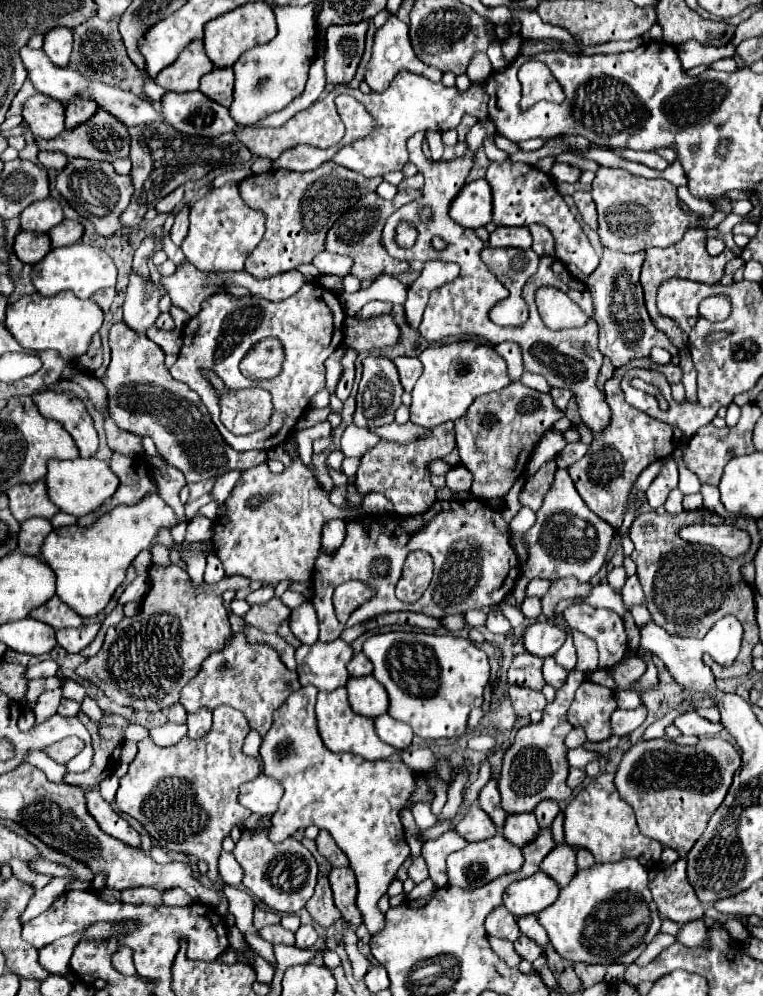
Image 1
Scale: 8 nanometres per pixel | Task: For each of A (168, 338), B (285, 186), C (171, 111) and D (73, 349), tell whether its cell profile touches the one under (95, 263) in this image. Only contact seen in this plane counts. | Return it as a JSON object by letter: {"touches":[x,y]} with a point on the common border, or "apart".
{"A":"apart","B":"apart","C":"apart","D":{"touches":[62,291]}}

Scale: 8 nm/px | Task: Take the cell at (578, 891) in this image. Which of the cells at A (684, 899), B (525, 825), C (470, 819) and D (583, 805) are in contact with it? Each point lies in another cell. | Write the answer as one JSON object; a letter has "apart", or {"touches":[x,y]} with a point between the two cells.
{"A":{"touches":[653,900]},"B":"apart","C":"apart","D":{"touches":[625,858]}}

